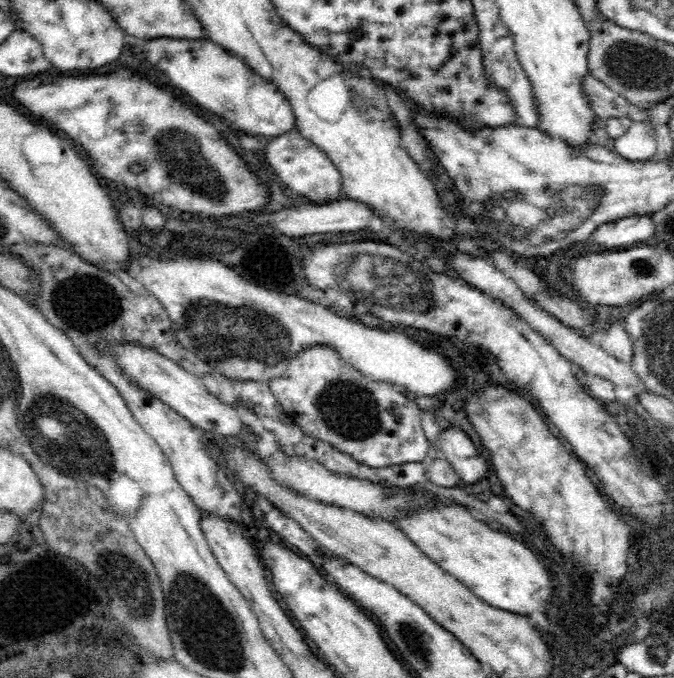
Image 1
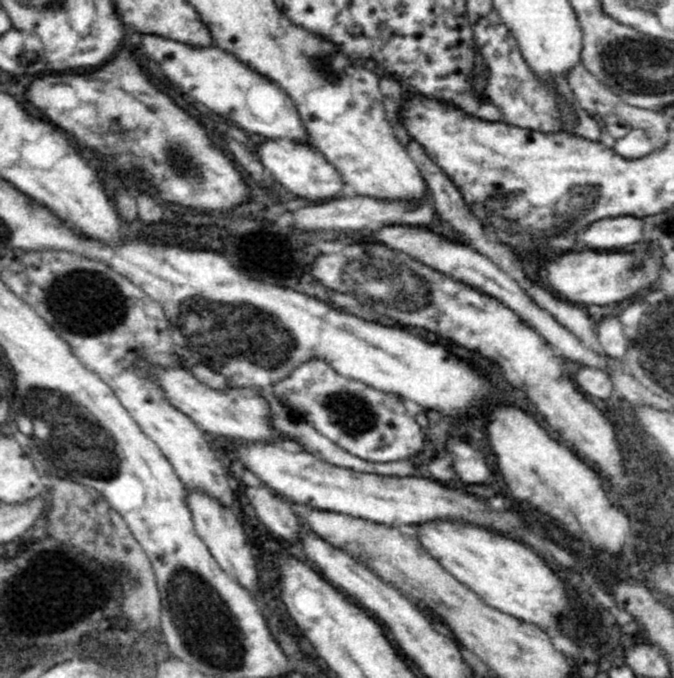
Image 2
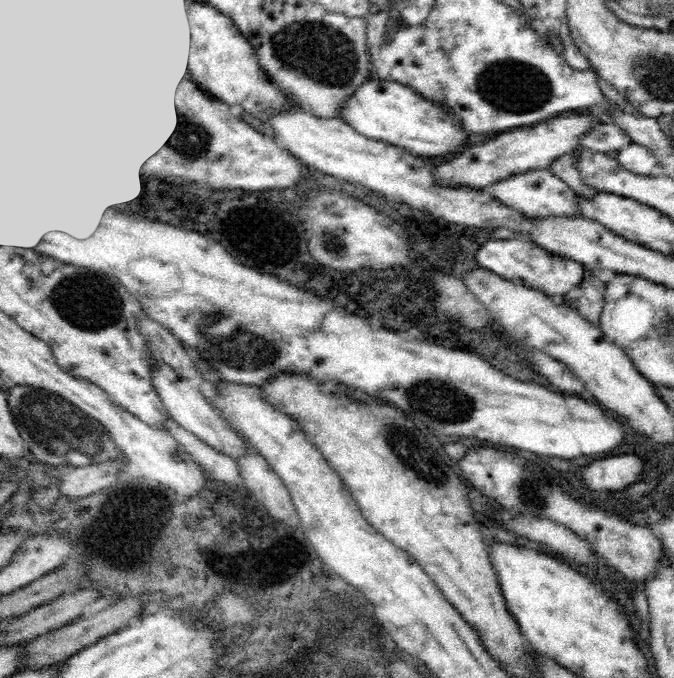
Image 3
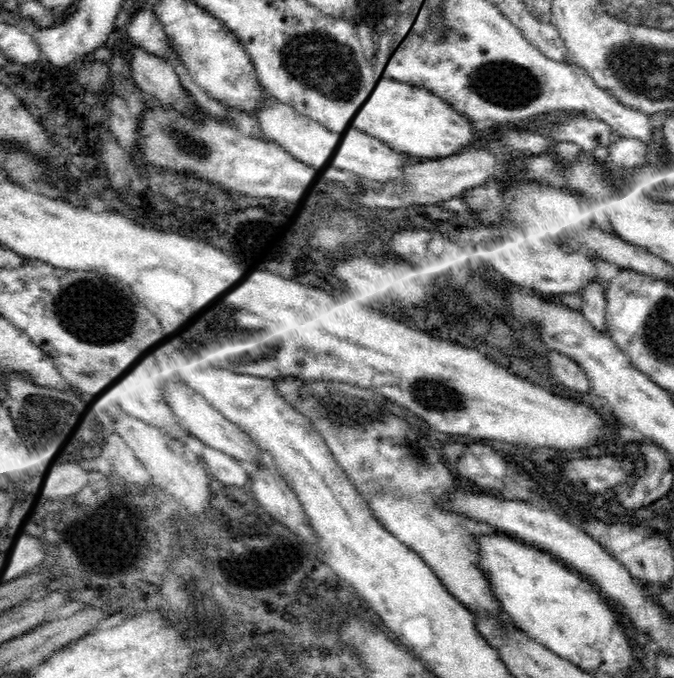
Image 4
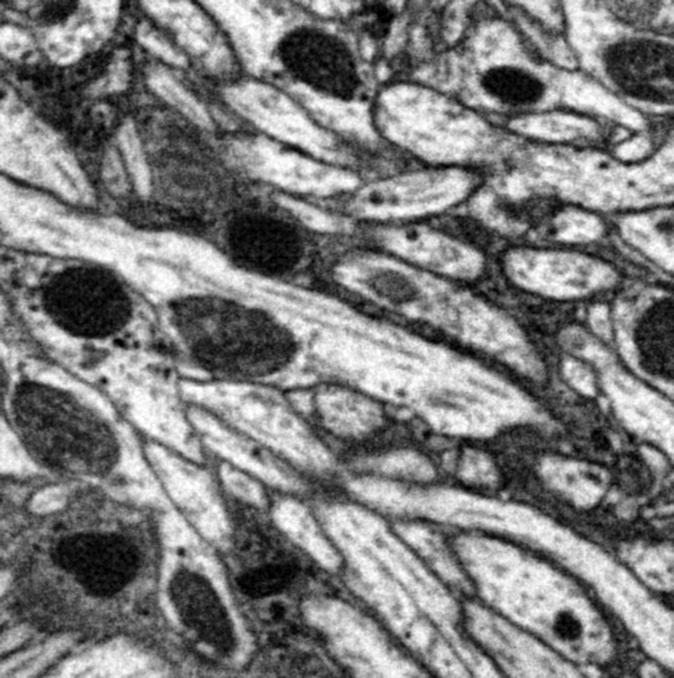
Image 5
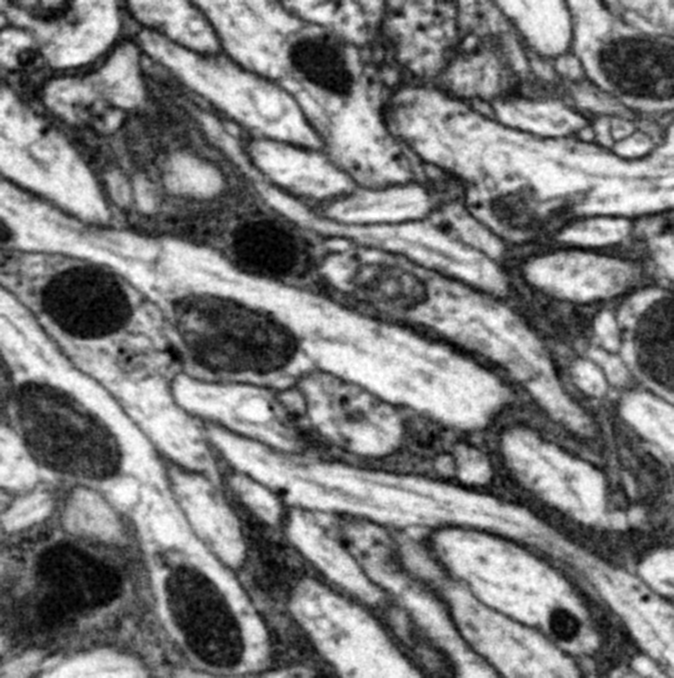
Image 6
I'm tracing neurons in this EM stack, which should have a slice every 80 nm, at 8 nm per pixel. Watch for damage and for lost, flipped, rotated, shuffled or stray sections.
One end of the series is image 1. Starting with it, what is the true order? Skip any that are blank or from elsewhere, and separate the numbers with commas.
1, 2, 6, 5, 4, 3

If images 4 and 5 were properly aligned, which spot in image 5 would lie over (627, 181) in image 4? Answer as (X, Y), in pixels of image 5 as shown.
(633, 181)

